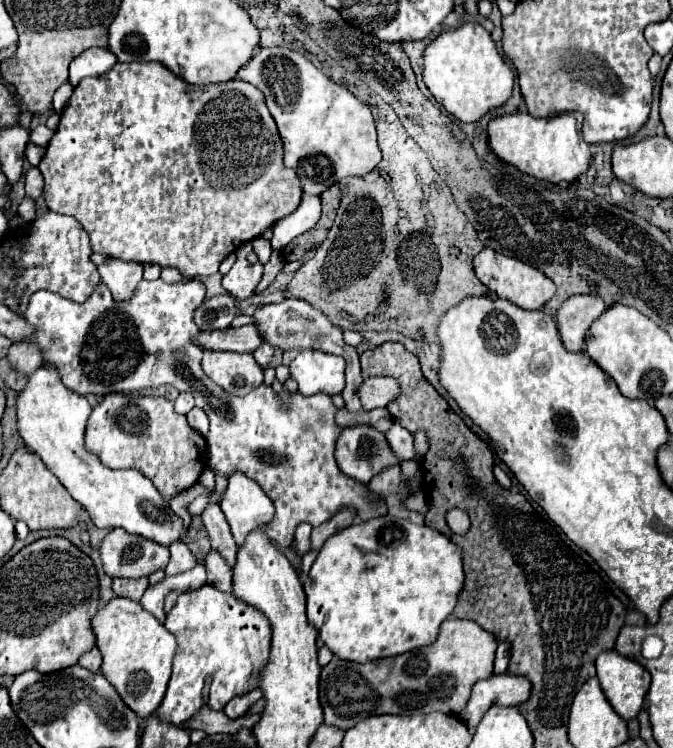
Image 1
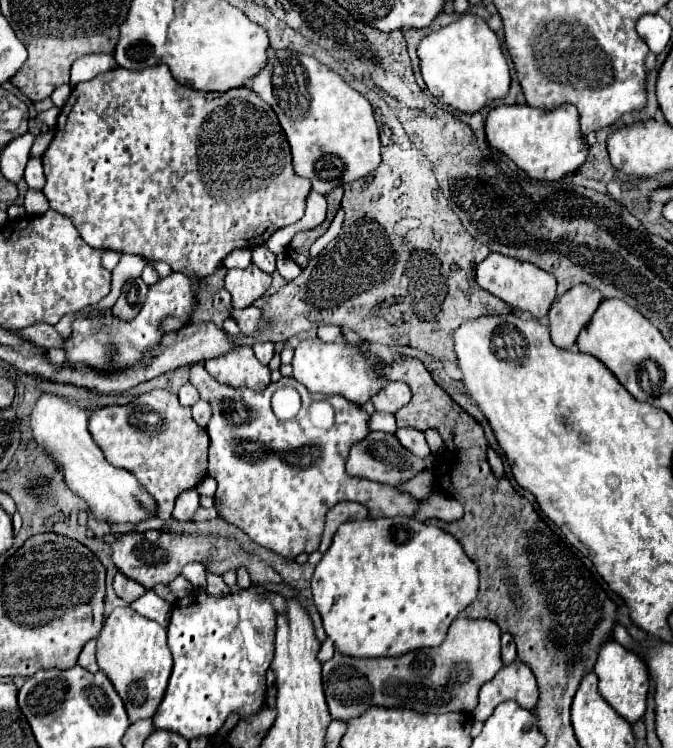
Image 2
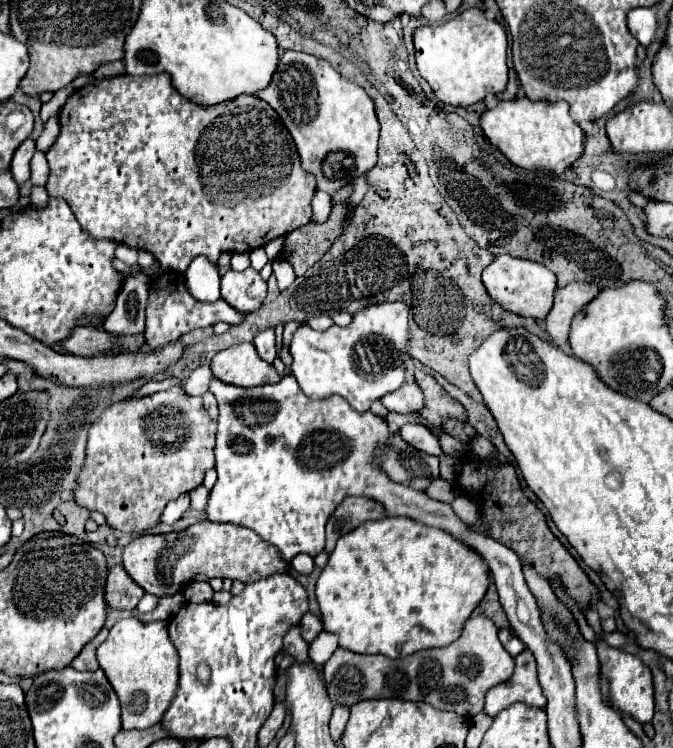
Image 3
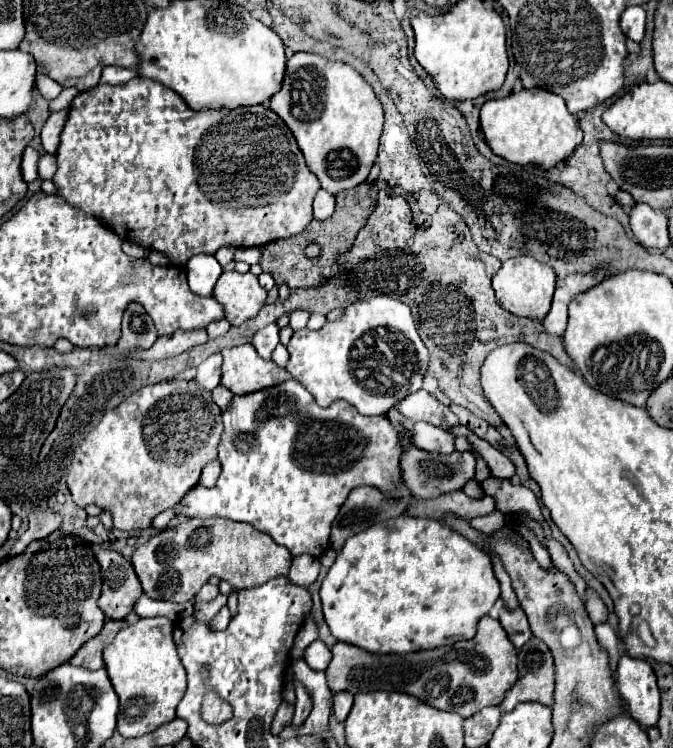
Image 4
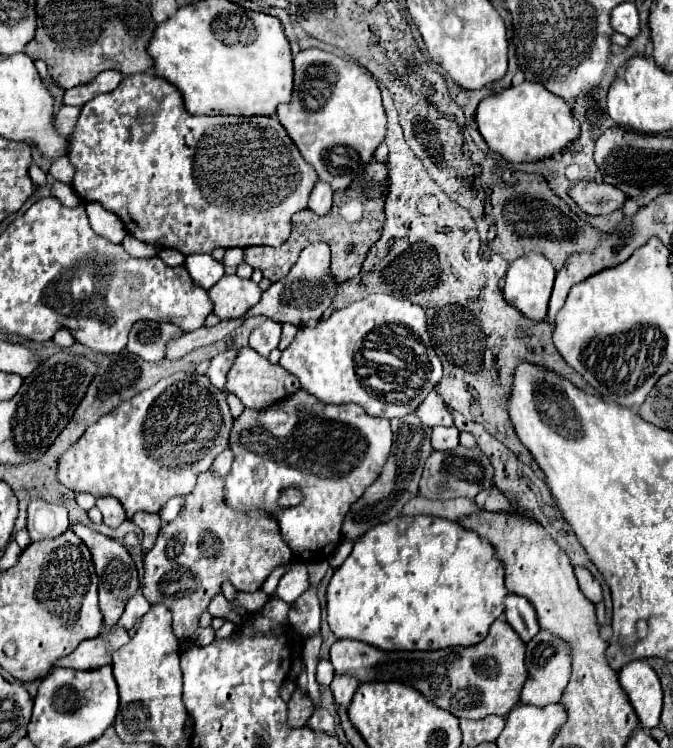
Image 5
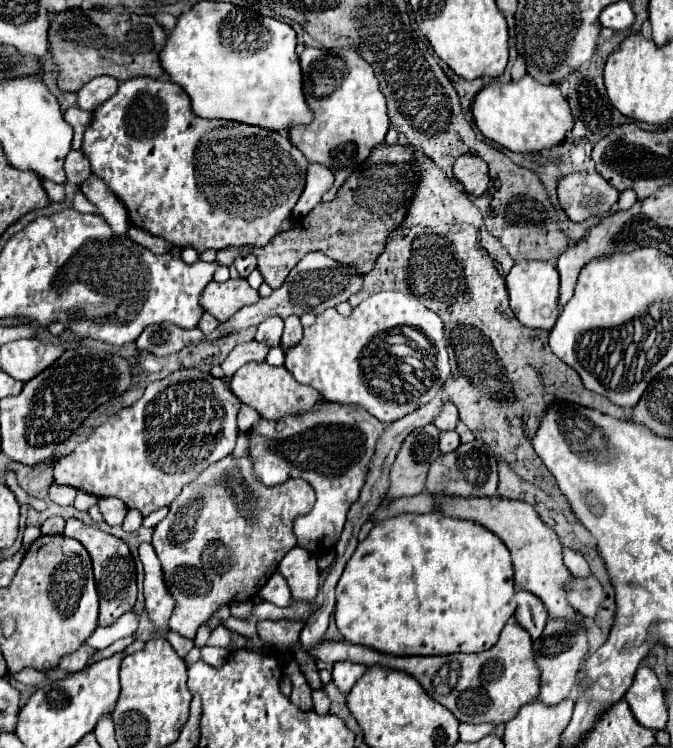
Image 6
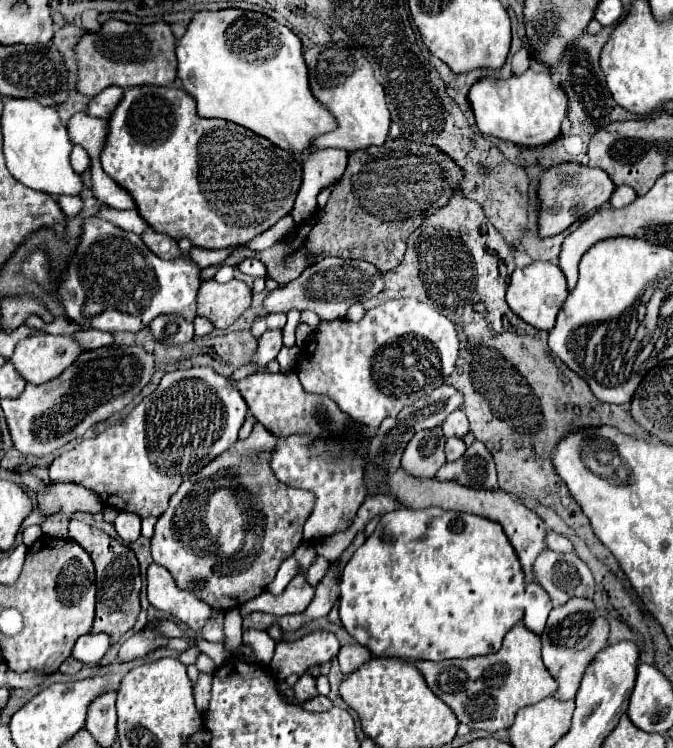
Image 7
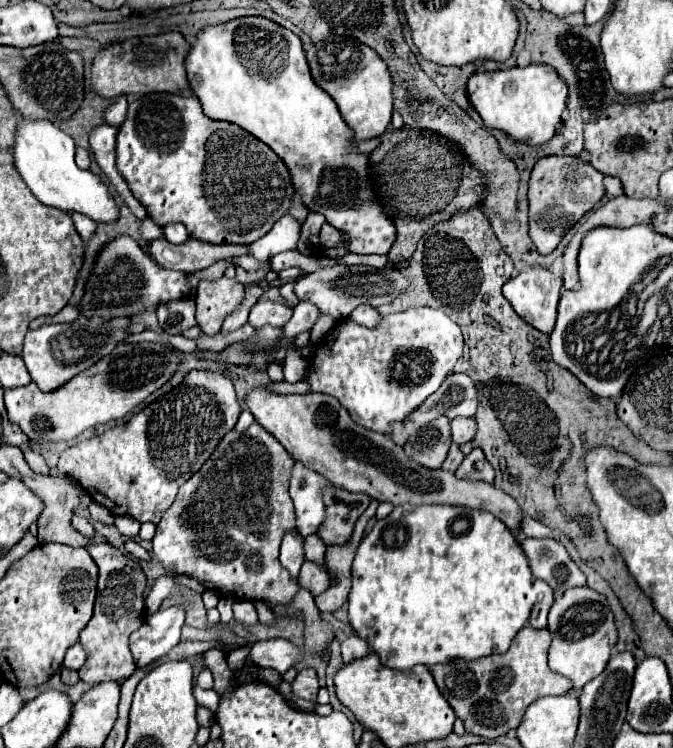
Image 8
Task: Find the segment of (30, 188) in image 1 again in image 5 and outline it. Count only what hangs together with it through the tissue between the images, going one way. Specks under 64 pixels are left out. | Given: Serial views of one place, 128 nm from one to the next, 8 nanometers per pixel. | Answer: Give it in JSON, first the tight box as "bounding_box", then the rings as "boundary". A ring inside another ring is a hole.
{"bounding_box":[50,156,74,184],"boundary":[[[66,156],[54,160],[52,166],[50,166],[50,176],[56,178],[58,182],[62,182],[62,184],[72,184],[72,176],[74,176],[72,162]]]}

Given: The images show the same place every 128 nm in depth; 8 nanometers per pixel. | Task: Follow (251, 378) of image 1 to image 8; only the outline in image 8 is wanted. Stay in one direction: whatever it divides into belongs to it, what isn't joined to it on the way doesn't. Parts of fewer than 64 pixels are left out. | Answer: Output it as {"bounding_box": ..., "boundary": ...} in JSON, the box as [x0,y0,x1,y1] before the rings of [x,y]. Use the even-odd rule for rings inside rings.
{"bounding_box":[246,390,522,540],"boundary":[[[254,390],[246,398],[246,406],[254,414],[256,422],[264,426],[276,440],[290,452],[294,460],[300,460],[314,472],[320,472],[334,486],[348,492],[364,492],[378,502],[400,504],[452,504],[466,508],[480,508],[500,518],[512,534],[522,540],[520,520],[522,510],[518,504],[482,480],[462,480],[446,470],[430,470],[410,460],[404,448],[394,444],[388,436],[360,428],[350,414],[328,394],[290,394],[280,396],[270,390]]]}

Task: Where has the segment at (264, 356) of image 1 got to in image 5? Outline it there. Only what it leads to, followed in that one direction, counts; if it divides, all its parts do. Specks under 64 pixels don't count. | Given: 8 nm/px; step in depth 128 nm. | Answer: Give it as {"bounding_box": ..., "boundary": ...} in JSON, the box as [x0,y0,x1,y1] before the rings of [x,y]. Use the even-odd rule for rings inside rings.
{"bounding_box":[250,320,282,356],"boundary":[[[266,320],[250,334],[250,348],[254,348],[262,356],[268,356],[280,342],[280,330],[282,326],[278,322]]]}

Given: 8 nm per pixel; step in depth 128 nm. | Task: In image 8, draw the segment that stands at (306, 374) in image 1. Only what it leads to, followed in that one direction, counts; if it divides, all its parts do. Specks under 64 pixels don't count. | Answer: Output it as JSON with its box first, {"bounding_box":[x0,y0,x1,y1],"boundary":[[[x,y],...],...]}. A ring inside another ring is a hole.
{"bounding_box":[308,308,462,434],"boundary":[[[410,308],[406,312],[396,312],[384,316],[378,328],[370,330],[358,326],[354,320],[340,320],[332,336],[322,348],[316,350],[312,366],[308,372],[312,392],[322,392],[334,396],[352,416],[352,420],[372,432],[390,434],[394,422],[404,422],[432,392],[440,388],[444,378],[454,370],[456,360],[462,356],[462,332],[456,322],[448,320],[442,310],[434,308]]]}

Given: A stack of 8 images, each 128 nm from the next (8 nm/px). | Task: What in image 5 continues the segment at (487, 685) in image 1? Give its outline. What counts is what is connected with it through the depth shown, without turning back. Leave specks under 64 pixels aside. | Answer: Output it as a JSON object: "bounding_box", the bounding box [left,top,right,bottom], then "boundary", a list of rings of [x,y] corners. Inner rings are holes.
{"bounding_box":[522,630,572,706],"boundary":[[[540,630],[528,644],[526,644],[526,668],[528,668],[528,680],[522,690],[522,702],[534,704],[534,706],[548,706],[560,702],[560,696],[570,680],[570,666],[572,666],[572,650],[564,640],[558,640],[558,636],[552,636],[550,632]]]}

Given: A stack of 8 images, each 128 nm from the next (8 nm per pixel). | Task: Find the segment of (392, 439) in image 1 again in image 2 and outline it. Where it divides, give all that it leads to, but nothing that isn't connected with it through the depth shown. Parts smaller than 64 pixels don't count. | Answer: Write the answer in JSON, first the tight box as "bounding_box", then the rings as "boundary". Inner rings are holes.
{"bounding_box":[396,426,430,456],"boundary":[[[406,426],[406,428],[398,428],[396,430],[396,436],[402,442],[402,446],[408,448],[410,452],[414,452],[416,456],[430,454],[430,448],[426,444],[426,438],[424,438],[424,432],[422,430],[416,430],[416,428]]]}

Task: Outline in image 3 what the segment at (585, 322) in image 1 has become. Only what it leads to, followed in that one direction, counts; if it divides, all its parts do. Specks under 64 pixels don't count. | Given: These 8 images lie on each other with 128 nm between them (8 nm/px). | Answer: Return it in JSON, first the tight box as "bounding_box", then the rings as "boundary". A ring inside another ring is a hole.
{"bounding_box":[544,282,600,346],"boundary":[[[570,282],[568,286],[556,290],[554,306],[544,320],[546,332],[550,334],[550,338],[556,346],[562,346],[568,342],[570,322],[572,322],[574,314],[584,304],[588,304],[598,292],[600,290],[596,288],[596,284],[588,284],[588,282]]]}

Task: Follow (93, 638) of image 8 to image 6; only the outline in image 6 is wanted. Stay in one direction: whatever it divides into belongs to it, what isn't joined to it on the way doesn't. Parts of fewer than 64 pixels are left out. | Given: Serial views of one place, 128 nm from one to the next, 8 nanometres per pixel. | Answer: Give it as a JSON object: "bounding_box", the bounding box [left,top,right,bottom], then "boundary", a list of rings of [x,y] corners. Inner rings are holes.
{"bounding_box":[64,520,136,626],"boundary":[[[68,520],[64,528],[64,536],[80,540],[80,544],[88,550],[92,564],[94,564],[94,578],[96,578],[96,590],[100,598],[100,616],[98,616],[98,626],[110,626],[114,620],[118,620],[124,612],[130,612],[136,604],[136,566],[132,560],[132,554],[128,546],[112,536],[102,532],[96,526],[88,526],[82,520]]]}

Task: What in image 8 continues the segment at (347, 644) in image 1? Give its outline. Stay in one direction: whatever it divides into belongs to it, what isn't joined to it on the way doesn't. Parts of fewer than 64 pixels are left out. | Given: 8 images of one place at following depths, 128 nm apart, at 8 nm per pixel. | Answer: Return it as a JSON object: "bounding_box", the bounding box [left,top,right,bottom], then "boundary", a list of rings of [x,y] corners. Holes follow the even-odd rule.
{"bounding_box":[348,504,534,670],"boundary":[[[436,504],[436,506],[398,506],[394,508],[384,520],[378,520],[370,534],[364,536],[356,550],[356,558],[352,564],[352,590],[348,598],[348,614],[350,614],[350,624],[354,632],[366,640],[374,652],[380,656],[382,664],[388,668],[396,670],[410,670],[416,664],[426,664],[434,666],[438,662],[452,662],[452,660],[478,660],[484,656],[490,656],[494,652],[506,652],[518,634],[518,630],[526,624],[530,618],[532,606],[534,606],[534,594],[532,594],[532,570],[528,566],[528,558],[524,550],[520,548],[518,540],[512,536],[512,532],[506,528],[502,520],[492,516],[486,510],[470,510],[470,508],[460,508],[460,506],[446,506],[446,504]]]}

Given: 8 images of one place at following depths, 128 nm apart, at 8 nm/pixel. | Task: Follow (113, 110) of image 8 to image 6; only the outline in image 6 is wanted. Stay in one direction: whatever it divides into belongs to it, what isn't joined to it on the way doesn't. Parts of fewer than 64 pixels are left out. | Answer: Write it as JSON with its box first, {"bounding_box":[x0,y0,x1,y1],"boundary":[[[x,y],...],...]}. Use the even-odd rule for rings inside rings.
{"bounding_box":[78,76,118,112],"boundary":[[[102,76],[96,80],[90,80],[80,92],[78,92],[78,108],[94,112],[100,104],[104,104],[110,96],[114,96],[118,90],[118,82],[114,78]]]}

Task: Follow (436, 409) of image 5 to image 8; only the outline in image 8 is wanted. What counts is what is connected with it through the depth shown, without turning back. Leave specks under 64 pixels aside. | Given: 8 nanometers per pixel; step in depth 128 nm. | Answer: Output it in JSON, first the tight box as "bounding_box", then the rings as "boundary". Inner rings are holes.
{"bounding_box":[452,418,476,444],"boundary":[[[454,418],[452,420],[452,440],[456,444],[472,442],[476,436],[476,422],[474,418]]]}

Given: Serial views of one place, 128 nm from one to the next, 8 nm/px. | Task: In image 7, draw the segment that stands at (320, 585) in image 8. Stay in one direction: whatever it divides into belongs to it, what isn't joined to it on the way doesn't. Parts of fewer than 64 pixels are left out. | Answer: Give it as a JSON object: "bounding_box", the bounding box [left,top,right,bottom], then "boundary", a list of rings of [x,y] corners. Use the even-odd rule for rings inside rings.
{"bounding_box":[304,556,330,586],"boundary":[[[316,556],[316,560],[304,570],[304,578],[308,580],[308,584],[312,584],[312,586],[316,586],[322,578],[324,578],[324,574],[326,574],[326,570],[328,570],[328,566],[330,566],[330,562],[326,560],[326,558],[322,558],[322,556]]]}

